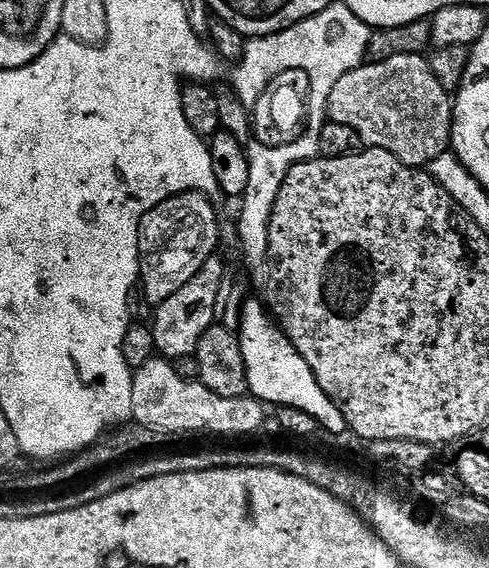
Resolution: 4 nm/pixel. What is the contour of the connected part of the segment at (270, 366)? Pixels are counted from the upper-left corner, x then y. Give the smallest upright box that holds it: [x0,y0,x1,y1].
[239,300,350,437]

